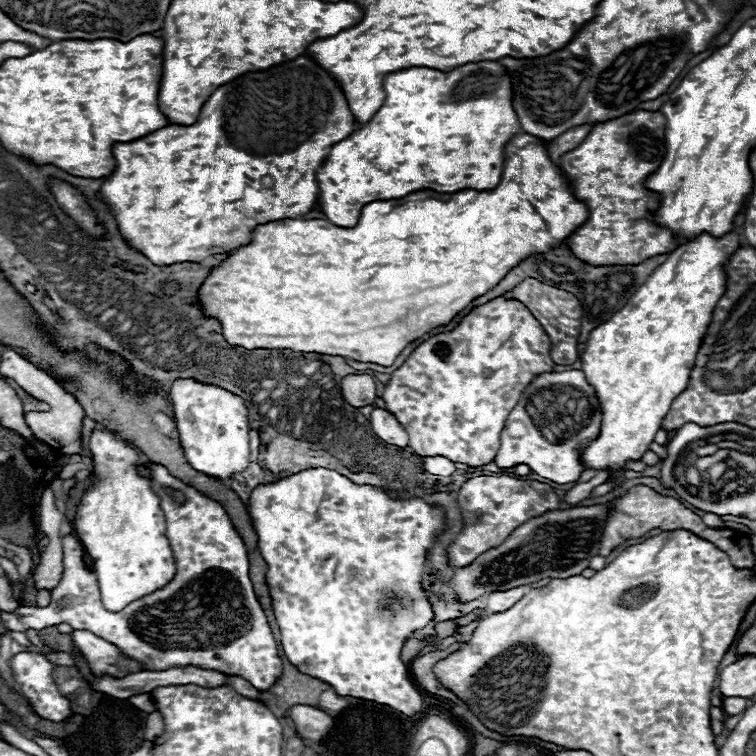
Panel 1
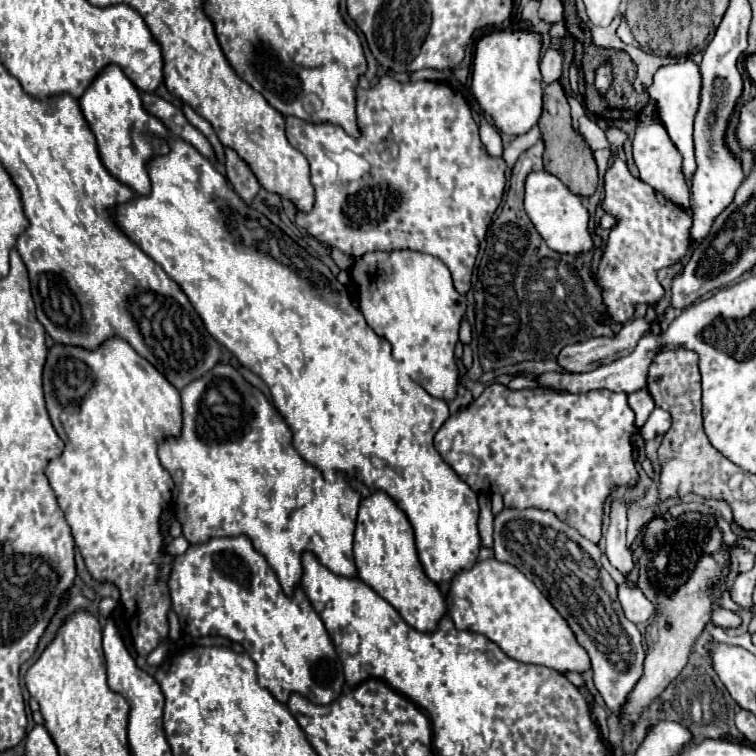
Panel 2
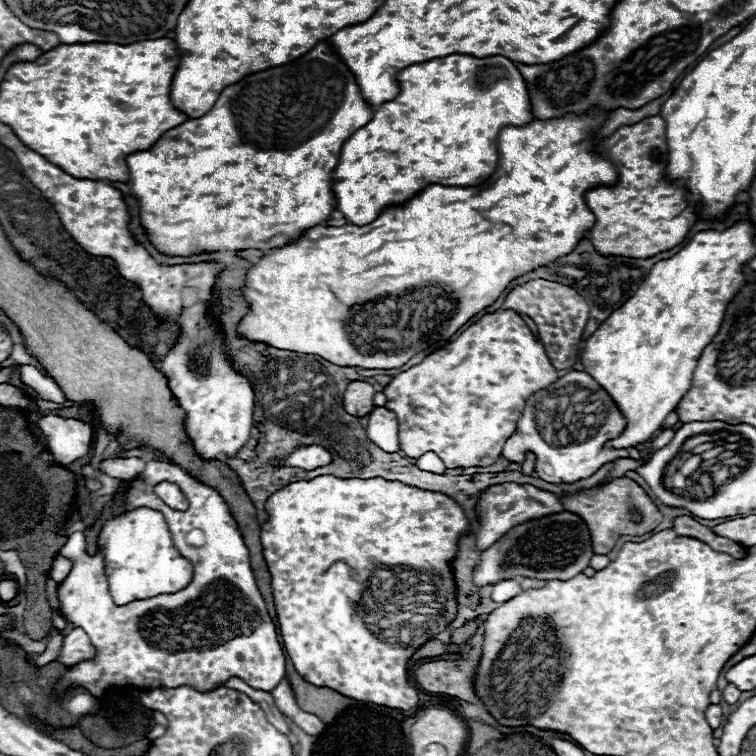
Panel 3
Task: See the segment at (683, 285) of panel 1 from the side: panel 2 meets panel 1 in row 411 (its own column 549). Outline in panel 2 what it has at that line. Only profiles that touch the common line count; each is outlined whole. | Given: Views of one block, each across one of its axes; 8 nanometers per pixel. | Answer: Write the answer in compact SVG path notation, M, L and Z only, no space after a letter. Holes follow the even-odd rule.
M496 558L476 562L470 570L454 576L446 596L448 614L458 630L486 636L510 658L524 664L540 664L560 674L590 670L586 650L578 644L572 628L550 604L550 600L516 566Z

